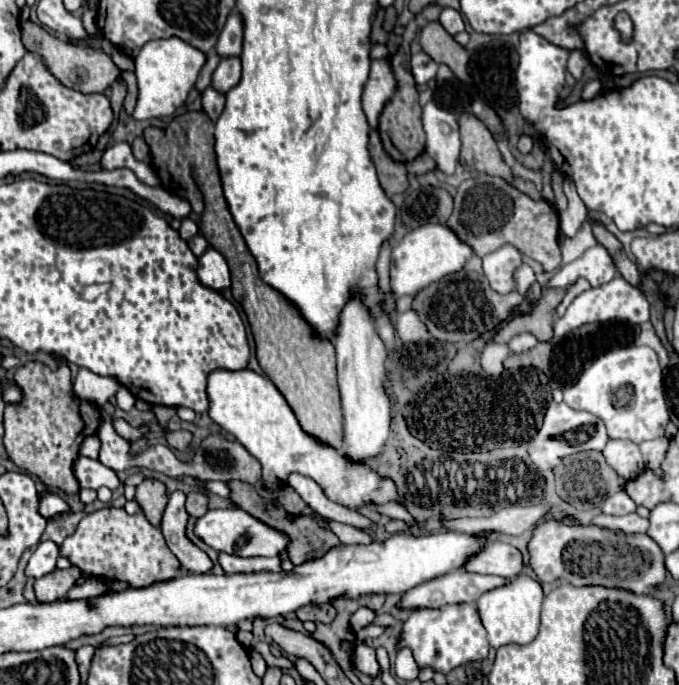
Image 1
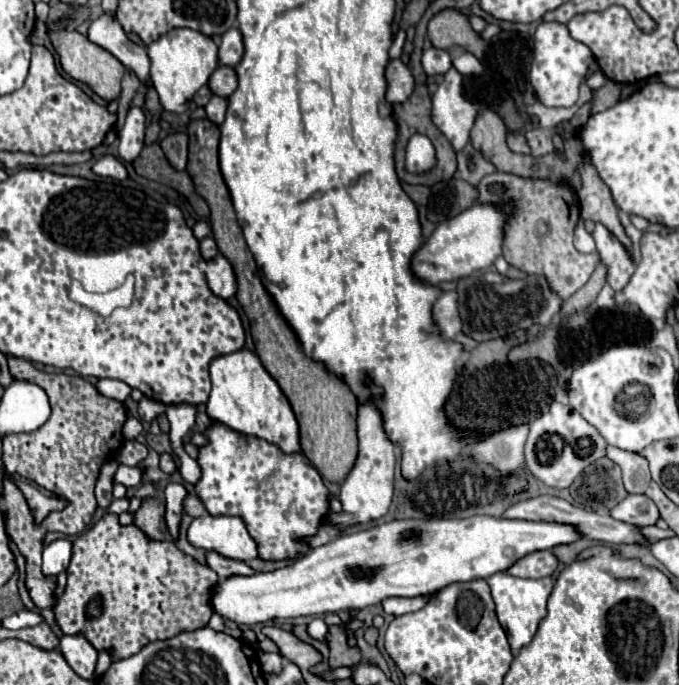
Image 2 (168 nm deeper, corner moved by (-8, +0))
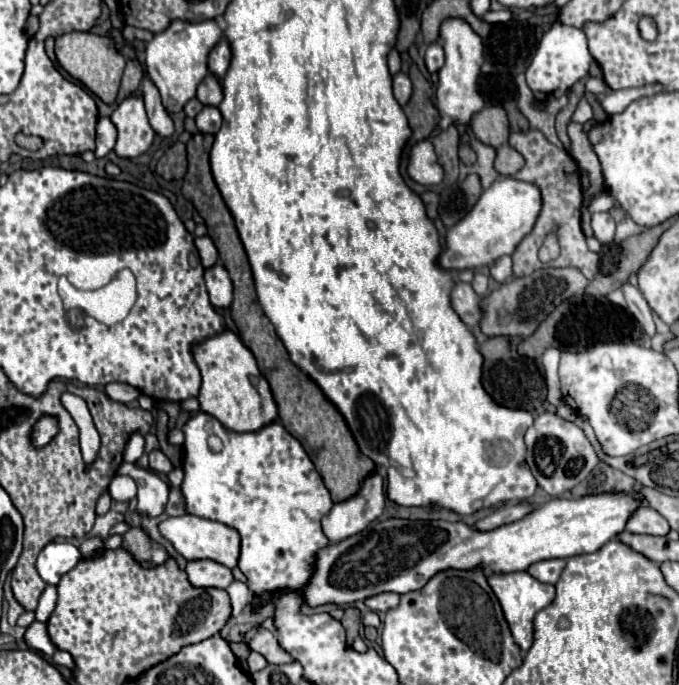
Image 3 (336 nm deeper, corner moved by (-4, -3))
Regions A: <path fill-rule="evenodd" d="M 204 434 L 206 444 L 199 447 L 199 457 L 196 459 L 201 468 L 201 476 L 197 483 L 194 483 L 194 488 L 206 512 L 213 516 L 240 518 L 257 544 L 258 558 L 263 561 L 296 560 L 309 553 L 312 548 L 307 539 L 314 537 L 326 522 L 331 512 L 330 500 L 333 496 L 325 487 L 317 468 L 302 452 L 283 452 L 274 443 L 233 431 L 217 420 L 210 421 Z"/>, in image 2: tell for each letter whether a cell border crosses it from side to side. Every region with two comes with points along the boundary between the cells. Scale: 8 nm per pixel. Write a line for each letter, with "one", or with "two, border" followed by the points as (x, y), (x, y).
A: one

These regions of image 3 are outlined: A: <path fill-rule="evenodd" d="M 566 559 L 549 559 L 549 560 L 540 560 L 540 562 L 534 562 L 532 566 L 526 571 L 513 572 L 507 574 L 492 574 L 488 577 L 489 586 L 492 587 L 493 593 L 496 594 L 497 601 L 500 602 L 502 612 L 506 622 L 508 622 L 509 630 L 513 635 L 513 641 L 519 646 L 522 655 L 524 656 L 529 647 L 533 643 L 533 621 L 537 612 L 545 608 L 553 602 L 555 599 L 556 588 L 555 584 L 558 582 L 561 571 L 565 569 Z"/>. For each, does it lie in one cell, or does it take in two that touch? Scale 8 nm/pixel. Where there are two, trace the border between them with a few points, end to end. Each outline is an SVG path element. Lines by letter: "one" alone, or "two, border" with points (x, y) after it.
A: two, border (525, 571), (536, 579), (553, 585)

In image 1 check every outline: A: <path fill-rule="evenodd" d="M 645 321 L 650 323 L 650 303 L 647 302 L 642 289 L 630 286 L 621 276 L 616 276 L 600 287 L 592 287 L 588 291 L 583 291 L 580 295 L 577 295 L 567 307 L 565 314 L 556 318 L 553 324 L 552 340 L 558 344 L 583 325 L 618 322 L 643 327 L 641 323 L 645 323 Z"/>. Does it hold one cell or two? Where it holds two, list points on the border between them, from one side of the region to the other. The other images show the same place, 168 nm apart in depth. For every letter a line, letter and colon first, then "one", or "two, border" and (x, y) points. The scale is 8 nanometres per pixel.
A: one

